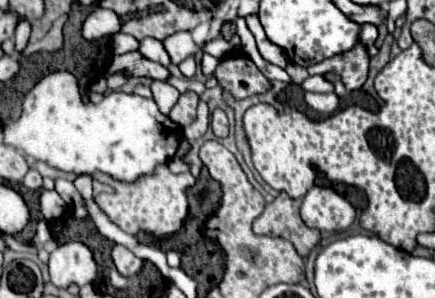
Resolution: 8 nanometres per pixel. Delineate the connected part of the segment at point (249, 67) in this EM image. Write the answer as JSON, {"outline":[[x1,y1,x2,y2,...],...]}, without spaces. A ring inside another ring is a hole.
{"outline":[[240,51,238,53,226,53,216,71,214,77,218,79,218,85,232,95,234,99,244,99,252,95,260,95,272,89,272,83,260,73,260,69]]}

